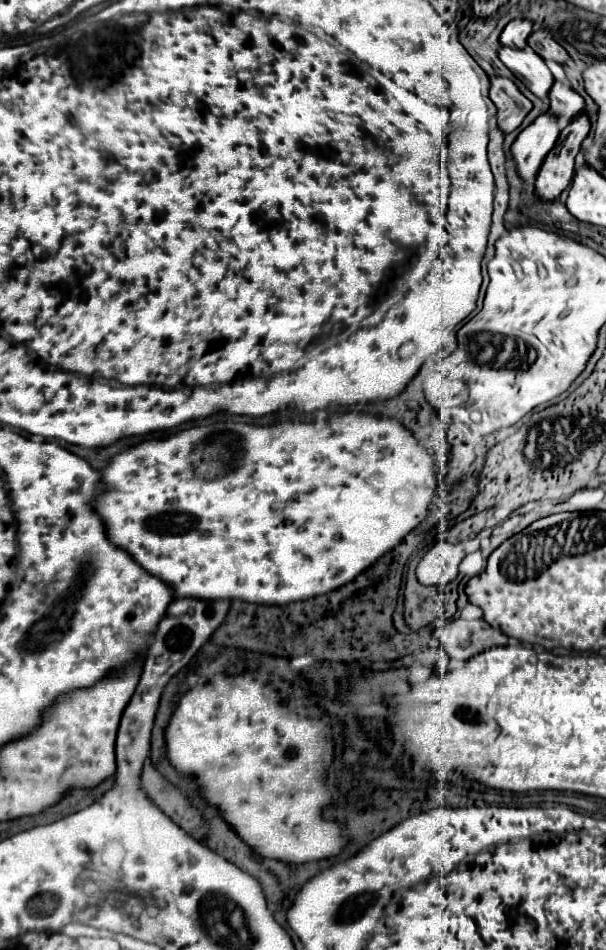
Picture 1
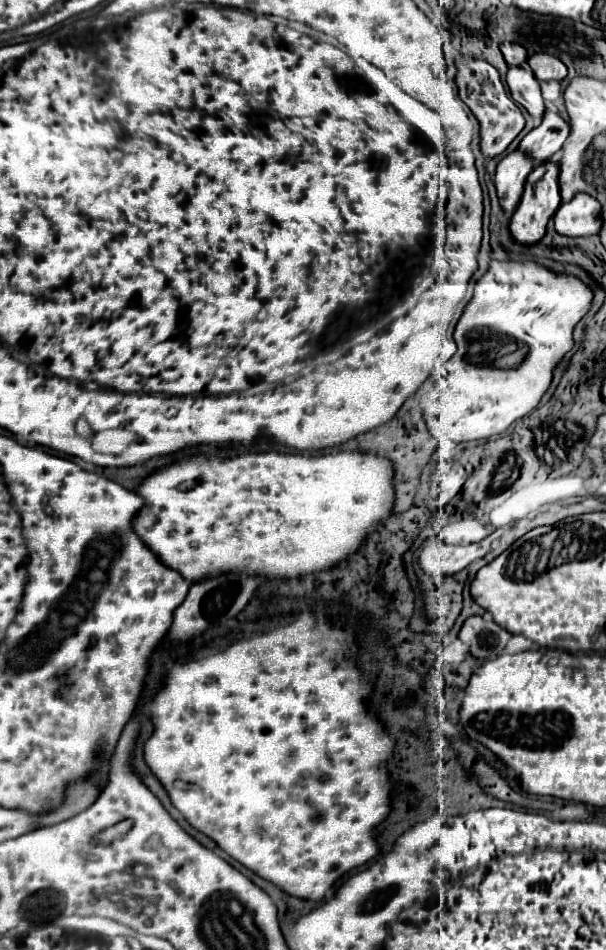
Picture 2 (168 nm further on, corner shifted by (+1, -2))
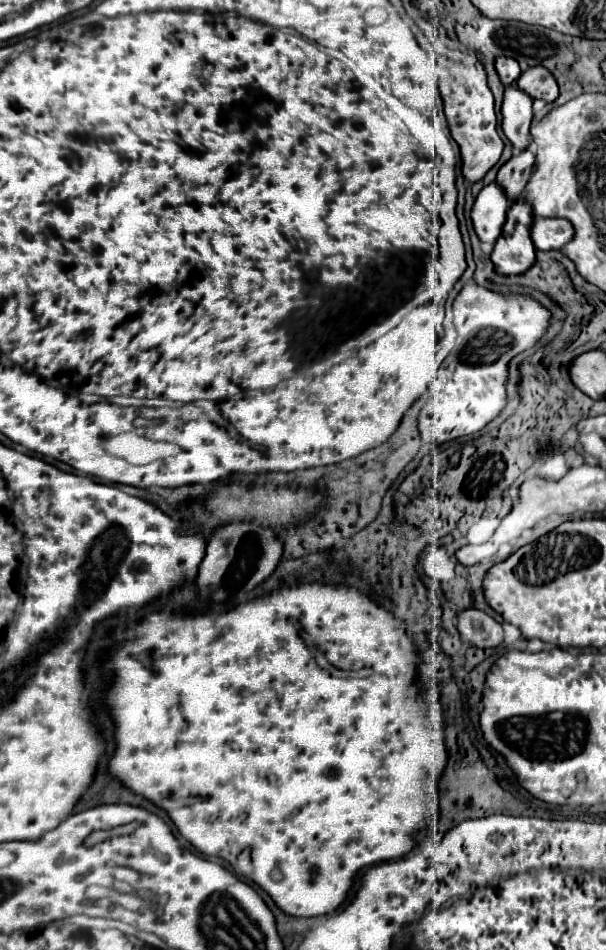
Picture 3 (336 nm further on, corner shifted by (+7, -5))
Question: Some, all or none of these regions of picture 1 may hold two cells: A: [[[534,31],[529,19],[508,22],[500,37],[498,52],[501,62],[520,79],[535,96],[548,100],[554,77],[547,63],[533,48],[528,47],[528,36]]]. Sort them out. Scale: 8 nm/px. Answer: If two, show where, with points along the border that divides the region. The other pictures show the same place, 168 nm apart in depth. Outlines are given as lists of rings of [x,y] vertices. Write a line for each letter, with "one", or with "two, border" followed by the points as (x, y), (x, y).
A: two, border (500, 45), (514, 46), (527, 47)

